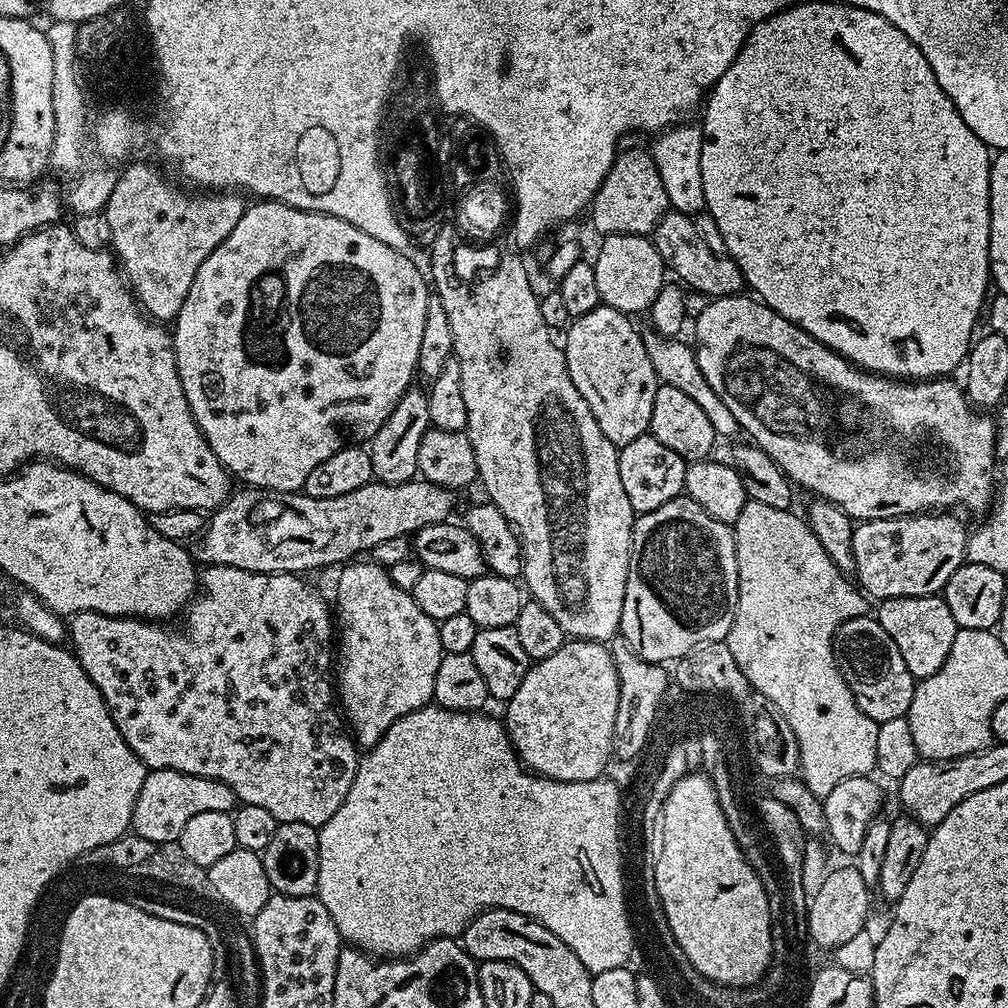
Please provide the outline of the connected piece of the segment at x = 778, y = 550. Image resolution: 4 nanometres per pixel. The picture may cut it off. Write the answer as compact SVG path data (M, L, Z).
M753 500L742 506L742 514L738 514L734 525L738 602L726 643L751 687L757 693L760 691L788 723L787 731L792 732L800 751L798 768L804 771L802 781L816 796L823 798L838 786L838 782L851 776L869 775L876 767L879 723L862 714L858 702L854 702L854 694L850 694L850 686L846 686L832 650L838 626L850 618L865 615L869 611L869 601L827 556L807 519L794 513L774 510L774 506L762 506L762 502Z

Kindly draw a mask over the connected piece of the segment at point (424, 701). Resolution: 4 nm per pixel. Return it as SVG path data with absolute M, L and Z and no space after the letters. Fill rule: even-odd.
M364 558L359 562L345 563L339 572L336 604L334 600L339 620L338 700L354 733L355 743L367 750L379 742L382 734L386 734L386 730L390 730L398 718L433 703L434 678L438 678L438 666L445 652L438 638L439 623L422 614L422 606L414 602L411 592L398 590L398 586L394 586L387 567Z

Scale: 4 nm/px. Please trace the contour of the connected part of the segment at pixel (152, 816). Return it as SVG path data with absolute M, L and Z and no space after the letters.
M153 768L142 782L130 828L135 835L150 838L150 842L158 846L171 844L179 841L186 822L190 822L194 814L206 814L206 810L231 813L237 804L234 790L222 782L169 768Z

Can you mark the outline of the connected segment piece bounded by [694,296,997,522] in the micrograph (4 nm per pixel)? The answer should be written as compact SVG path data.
M731 296L709 299L705 303L708 305L697 314L694 349L698 370L702 370L702 375L711 390L718 394L718 398L722 398L727 409L740 423L741 429L752 435L751 443L770 454L770 458L774 458L774 462L788 475L793 485L800 487L801 484L806 491L813 492L813 497L828 500L856 522L932 514L937 510L960 510L956 508L969 508L972 512L983 513L991 505L994 499L994 465L997 463L996 424L988 416L979 416L981 413L969 403L965 389L959 383L956 385L952 378L911 381L877 376L875 372L857 368L846 357L839 356L825 344L818 343L810 334L806 334L806 330L797 328L795 324L788 323L786 318L775 315L772 309L764 307L757 299L740 299Z

